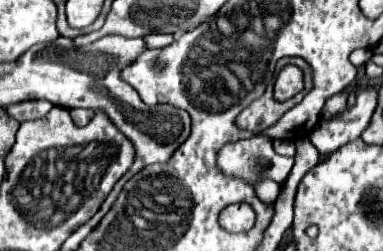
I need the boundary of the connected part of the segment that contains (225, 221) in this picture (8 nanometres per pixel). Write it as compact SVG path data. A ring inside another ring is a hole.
M231 204L219 214L219 226L227 232L247 232L255 222L255 212L247 204Z

